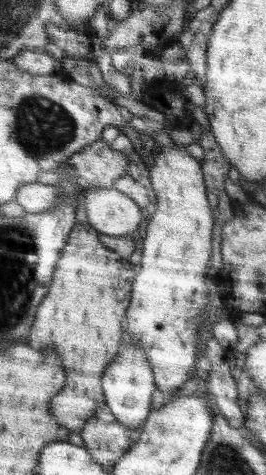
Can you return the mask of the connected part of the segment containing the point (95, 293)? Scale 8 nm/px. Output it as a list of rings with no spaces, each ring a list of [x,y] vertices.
[[[76,223],[73,226],[65,247],[61,251],[61,257],[57,261],[51,289],[41,301],[37,309],[37,317],[29,329],[29,345],[33,349],[47,349],[49,345],[53,345],[63,359],[63,367],[67,373],[65,375],[67,385],[53,397],[51,413],[61,425],[70,431],[69,433],[73,431],[73,433],[80,434],[83,424],[94,416],[101,404],[105,404],[101,378],[105,373],[105,367],[111,363],[120,345],[125,341],[124,319],[131,302],[132,283],[136,276],[130,260],[106,248],[100,242],[99,234],[91,227],[91,224]]]

